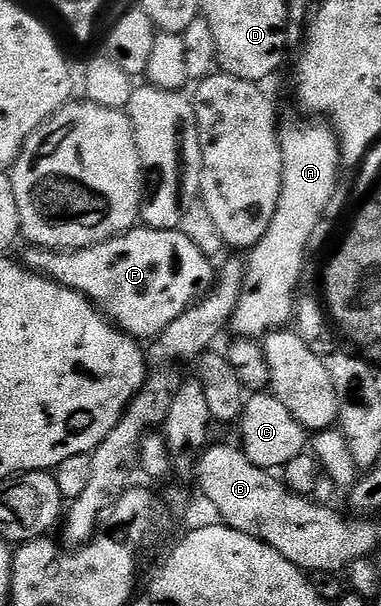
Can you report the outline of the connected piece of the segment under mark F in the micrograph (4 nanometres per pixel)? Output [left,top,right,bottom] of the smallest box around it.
[24,225,216,341]

